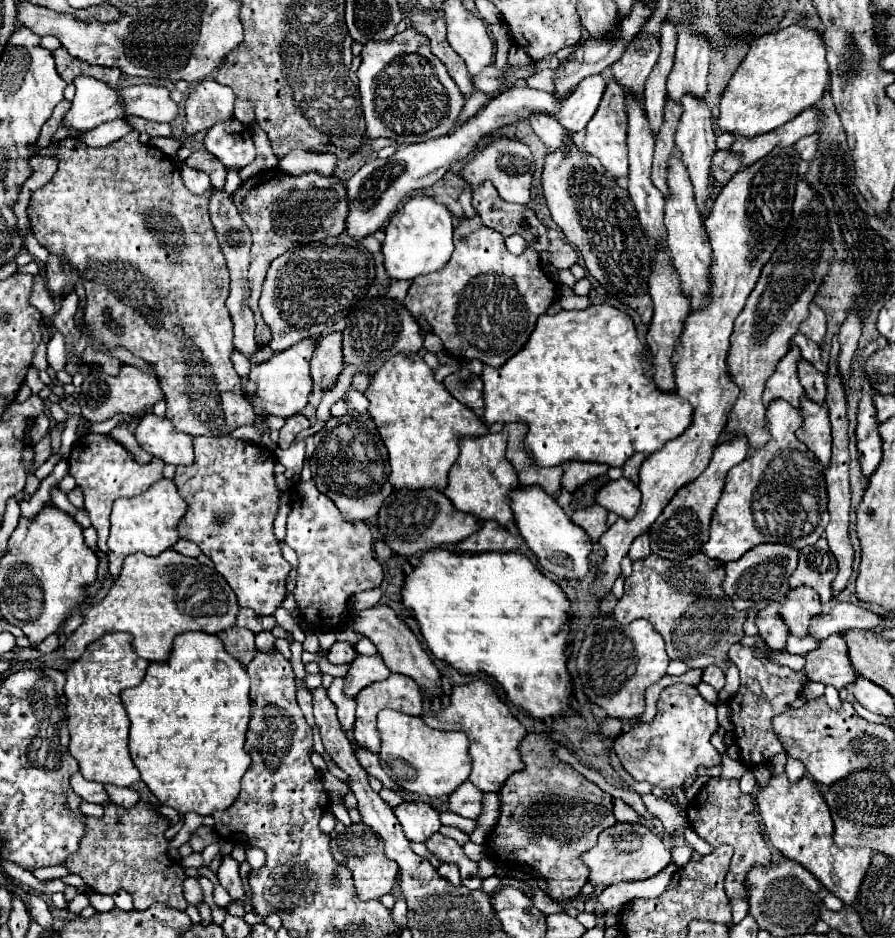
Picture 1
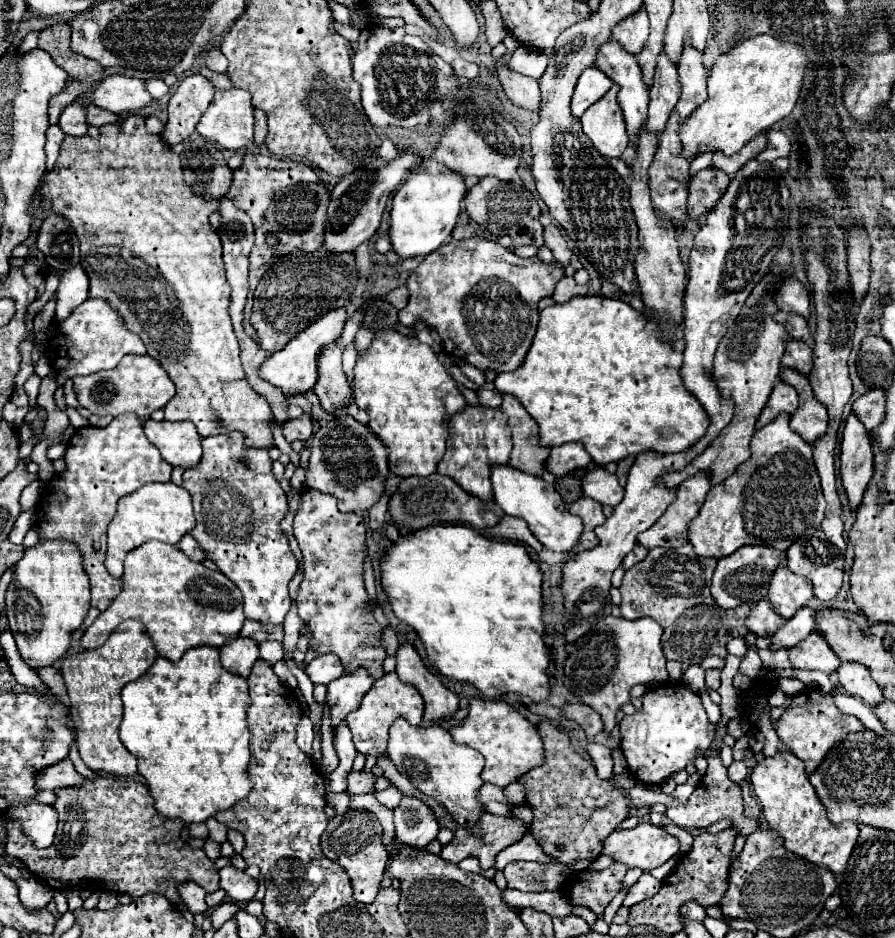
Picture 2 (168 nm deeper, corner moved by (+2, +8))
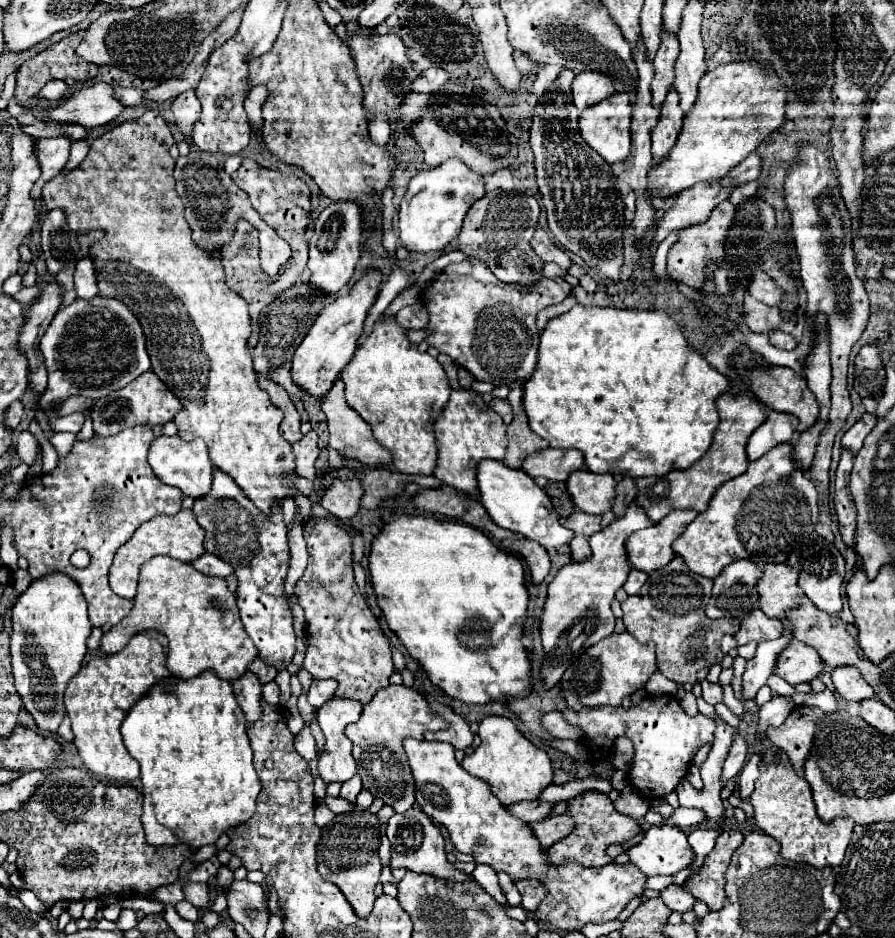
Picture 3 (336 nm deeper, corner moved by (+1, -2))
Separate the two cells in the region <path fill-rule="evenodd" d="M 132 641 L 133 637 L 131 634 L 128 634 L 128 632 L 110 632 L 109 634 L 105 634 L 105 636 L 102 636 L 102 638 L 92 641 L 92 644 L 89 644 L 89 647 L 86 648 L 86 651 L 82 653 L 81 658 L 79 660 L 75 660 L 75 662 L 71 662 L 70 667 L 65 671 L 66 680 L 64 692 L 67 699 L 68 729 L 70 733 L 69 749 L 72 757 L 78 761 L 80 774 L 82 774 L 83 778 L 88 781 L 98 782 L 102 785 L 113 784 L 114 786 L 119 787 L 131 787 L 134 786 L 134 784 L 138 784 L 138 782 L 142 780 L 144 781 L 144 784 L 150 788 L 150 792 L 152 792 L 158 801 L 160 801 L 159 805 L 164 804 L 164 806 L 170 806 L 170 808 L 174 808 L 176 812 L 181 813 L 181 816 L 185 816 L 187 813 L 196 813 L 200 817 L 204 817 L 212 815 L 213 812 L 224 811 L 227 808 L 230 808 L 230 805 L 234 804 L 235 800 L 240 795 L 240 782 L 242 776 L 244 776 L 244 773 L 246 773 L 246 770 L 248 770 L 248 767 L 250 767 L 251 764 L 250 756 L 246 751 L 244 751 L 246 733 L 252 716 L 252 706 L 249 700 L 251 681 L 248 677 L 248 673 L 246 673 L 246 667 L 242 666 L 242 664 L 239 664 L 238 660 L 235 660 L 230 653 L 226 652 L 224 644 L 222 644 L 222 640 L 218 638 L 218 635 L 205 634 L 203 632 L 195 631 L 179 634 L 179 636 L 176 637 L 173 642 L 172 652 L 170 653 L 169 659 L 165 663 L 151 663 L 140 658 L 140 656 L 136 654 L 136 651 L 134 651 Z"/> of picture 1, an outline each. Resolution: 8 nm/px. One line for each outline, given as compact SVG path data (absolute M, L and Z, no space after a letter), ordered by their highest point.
M193 631L179 634L169 659L165 663L150 663L142 682L120 693L130 722L130 756L141 780L160 801L159 805L170 806L181 816L196 813L204 817L234 804L240 795L242 776L251 764L250 756L244 751L252 716L250 687L246 667L226 652L218 635Z
M128 632L105 634L92 641L81 658L71 662L65 671L70 753L78 761L83 778L102 785L131 787L141 781L140 772L129 753L130 722L120 693L138 686L151 662L136 654L132 641Z

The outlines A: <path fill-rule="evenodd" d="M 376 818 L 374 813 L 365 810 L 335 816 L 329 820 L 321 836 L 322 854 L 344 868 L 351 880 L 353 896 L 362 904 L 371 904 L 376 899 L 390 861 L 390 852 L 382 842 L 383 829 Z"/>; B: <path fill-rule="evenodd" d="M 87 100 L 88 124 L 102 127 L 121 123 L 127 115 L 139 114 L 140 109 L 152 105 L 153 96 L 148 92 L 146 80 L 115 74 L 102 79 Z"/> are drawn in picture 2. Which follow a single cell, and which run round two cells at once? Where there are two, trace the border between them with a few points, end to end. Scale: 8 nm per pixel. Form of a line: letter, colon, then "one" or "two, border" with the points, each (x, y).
A: one
B: two, border (88, 102), (106, 109), (124, 116)

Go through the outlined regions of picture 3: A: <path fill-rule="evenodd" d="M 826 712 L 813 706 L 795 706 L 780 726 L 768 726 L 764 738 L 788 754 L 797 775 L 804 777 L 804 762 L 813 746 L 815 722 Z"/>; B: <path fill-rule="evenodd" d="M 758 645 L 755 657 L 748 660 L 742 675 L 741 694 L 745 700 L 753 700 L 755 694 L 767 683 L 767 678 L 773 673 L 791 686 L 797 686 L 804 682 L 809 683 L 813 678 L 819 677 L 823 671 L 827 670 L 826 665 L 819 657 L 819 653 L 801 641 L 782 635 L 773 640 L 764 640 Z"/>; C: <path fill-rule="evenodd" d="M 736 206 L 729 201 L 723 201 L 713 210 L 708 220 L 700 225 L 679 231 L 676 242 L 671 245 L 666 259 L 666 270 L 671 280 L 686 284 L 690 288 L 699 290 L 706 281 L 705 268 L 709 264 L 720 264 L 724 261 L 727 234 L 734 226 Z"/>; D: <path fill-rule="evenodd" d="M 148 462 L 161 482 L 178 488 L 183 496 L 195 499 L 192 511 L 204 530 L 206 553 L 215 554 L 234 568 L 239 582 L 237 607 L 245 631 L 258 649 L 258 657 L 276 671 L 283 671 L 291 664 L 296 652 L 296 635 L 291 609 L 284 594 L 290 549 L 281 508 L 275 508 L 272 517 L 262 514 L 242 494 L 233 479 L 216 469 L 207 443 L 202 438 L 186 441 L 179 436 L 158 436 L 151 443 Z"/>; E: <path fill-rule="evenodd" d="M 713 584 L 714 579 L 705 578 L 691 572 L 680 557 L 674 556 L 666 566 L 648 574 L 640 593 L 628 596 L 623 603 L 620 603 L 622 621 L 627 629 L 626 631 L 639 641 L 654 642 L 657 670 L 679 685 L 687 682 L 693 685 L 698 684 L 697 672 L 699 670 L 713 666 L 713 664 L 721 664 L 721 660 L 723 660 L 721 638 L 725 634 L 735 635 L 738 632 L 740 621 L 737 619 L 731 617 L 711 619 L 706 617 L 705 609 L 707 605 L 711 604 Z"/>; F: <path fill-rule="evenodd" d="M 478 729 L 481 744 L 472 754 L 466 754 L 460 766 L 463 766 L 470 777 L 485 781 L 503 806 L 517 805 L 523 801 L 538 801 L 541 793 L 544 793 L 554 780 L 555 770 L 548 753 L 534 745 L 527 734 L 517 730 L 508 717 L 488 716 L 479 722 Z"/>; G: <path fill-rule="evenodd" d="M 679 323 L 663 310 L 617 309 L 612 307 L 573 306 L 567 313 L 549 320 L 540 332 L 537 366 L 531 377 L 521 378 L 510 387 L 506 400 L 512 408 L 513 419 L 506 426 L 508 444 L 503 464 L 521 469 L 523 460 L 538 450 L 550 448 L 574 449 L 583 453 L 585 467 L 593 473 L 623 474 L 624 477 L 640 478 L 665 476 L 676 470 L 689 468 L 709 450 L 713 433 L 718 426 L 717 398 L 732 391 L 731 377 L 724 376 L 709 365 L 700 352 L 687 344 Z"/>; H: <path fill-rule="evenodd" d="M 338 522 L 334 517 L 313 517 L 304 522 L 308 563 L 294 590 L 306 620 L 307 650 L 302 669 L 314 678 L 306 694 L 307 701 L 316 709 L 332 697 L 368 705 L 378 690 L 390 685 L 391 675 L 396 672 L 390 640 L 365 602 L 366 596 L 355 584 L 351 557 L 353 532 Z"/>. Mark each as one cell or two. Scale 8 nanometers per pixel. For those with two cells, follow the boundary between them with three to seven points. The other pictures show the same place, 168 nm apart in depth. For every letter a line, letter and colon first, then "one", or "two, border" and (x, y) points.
A: one
B: two, border (791, 639), (776, 656), (773, 666), (774, 672)
C: one
D: two, border (216, 469), (212, 472), (211, 486), (208, 492), (203, 497), (195, 499)
E: one
F: one
G: two, border (528, 377), (523, 385), (523, 407), (527, 423), (548, 446)
H: two, border (314, 679), (331, 678), (335, 680), (337, 684), (331, 694), (332, 696)

